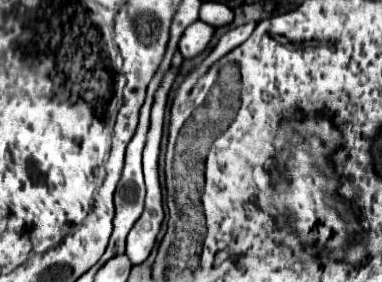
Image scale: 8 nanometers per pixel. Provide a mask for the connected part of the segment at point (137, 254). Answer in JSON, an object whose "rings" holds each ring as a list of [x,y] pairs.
{"rings":[[[170,69],[160,85],[160,89],[156,91],[156,99],[154,99],[154,107],[152,107],[152,121],[150,121],[150,133],[148,133],[148,141],[144,147],[144,182],[146,187],[146,196],[144,203],[144,213],[142,217],[134,223],[132,231],[128,233],[128,241],[126,241],[126,255],[130,257],[130,261],[134,265],[140,265],[148,259],[150,251],[154,249],[156,237],[160,233],[162,221],[164,221],[164,209],[162,209],[162,187],[160,187],[160,179],[158,179],[158,155],[160,155],[160,141],[162,141],[162,127],[164,127],[164,109],[166,109],[166,99],[168,93],[172,89],[172,83],[178,75],[178,69]]]}

